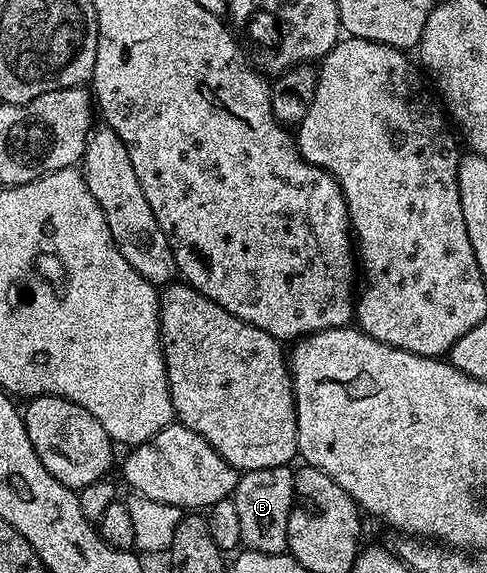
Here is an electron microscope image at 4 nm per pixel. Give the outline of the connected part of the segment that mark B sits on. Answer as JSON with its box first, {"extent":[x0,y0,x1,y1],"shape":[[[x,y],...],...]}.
{"extent":[230,465,294,553],"shape":[[[287,465],[239,474],[236,491],[230,500],[238,507],[238,520],[242,527],[240,539],[245,550],[253,549],[259,553],[283,553],[287,550],[294,498],[294,473]]]}

